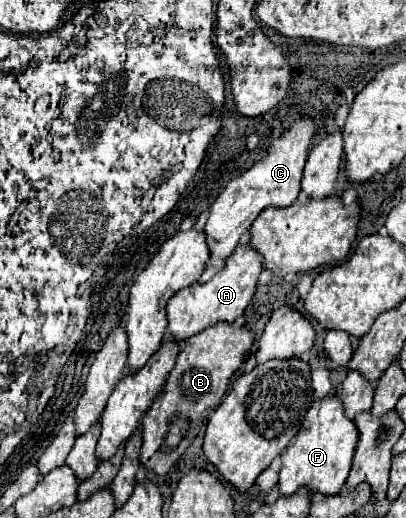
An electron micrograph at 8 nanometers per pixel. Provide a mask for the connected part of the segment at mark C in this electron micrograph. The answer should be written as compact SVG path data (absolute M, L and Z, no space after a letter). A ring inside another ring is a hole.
M301 118L297 120L291 130L287 130L281 138L275 138L267 150L267 154L249 170L245 170L241 176L233 178L225 190L219 194L219 198L211 204L207 224L203 228L207 236L209 246L209 262L205 264L205 272L197 278L197 284L203 284L211 280L223 266L229 254L245 240L245 234L249 232L253 220L269 206L273 208L287 208L295 202L295 198L301 192L301 176L303 166L307 160L307 148L311 144L311 138L315 134L313 120Z

